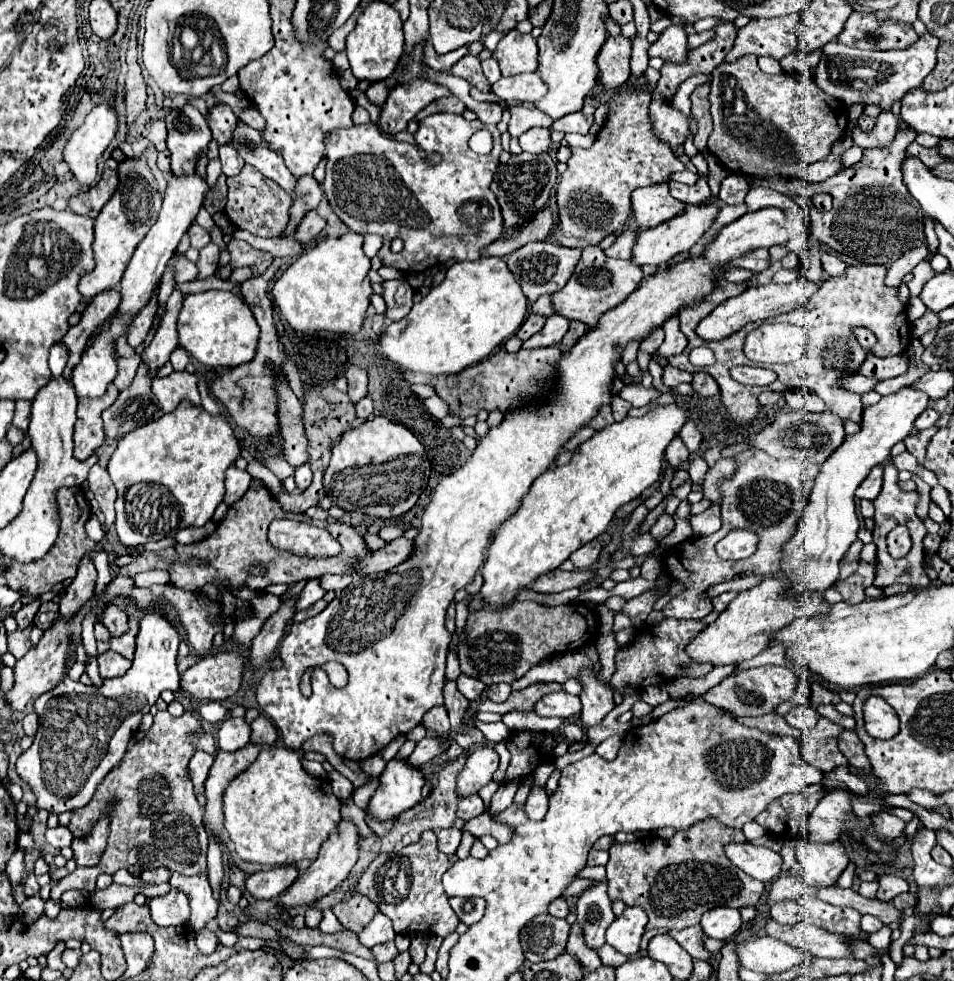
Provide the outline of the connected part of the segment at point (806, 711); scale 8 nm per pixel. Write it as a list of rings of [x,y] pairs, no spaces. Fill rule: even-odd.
[[[807,702],[807,704],[801,704],[801,706],[793,706],[791,710],[789,710],[789,714],[785,716],[785,720],[791,724],[791,726],[795,726],[795,728],[799,728],[799,730],[809,730],[809,728],[813,728],[815,724],[817,724],[817,712],[813,710],[813,706]]]

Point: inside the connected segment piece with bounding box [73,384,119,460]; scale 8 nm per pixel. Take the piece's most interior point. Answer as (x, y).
(89, 435)

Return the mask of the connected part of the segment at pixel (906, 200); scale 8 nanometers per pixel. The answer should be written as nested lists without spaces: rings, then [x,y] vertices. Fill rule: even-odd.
[[[905,128],[891,140],[885,148],[871,148],[863,152],[861,162],[837,172],[821,184],[805,184],[805,180],[789,180],[781,176],[751,180],[751,186],[765,186],[781,194],[799,194],[805,200],[811,200],[815,194],[825,192],[833,198],[833,208],[829,214],[819,214],[813,208],[813,222],[809,234],[815,236],[815,244],[823,244],[839,254],[845,254],[863,264],[883,264],[891,266],[901,254],[923,244],[923,212],[917,200],[909,196],[901,180],[901,160],[905,160],[907,146],[915,140],[917,130]]]

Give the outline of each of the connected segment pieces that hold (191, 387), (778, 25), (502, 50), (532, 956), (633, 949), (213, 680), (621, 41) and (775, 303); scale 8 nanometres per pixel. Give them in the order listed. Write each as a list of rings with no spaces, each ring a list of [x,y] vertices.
[[[171,372],[165,378],[155,378],[151,390],[159,400],[163,412],[173,412],[183,400],[189,400],[193,406],[199,406],[197,378],[189,372]]]
[[[799,14],[749,22],[745,28],[739,30],[735,46],[725,60],[731,62],[745,54],[755,54],[755,56],[767,54],[775,60],[781,60],[785,54],[795,52],[799,48],[795,36],[797,22],[799,22]]]
[[[511,30],[499,40],[493,52],[493,58],[499,62],[503,76],[535,72],[537,70],[537,40],[531,34],[521,34]]]
[[[549,914],[535,916],[521,930],[521,936],[519,936],[525,960],[529,962],[553,960],[555,956],[565,952],[567,936],[569,936],[567,920],[559,920]]]
[[[633,906],[623,912],[623,916],[615,918],[607,928],[607,944],[611,944],[617,952],[625,956],[633,956],[639,952],[639,942],[647,924],[647,914]]]
[[[223,650],[186,670],[180,686],[187,695],[201,702],[225,700],[239,690],[243,668],[245,658],[239,652]]]
[[[607,36],[601,52],[597,54],[597,68],[599,68],[599,84],[605,90],[619,88],[629,80],[631,70],[631,40],[625,36]]]
[[[799,276],[791,284],[773,284],[773,282],[769,282],[765,286],[751,286],[743,294],[721,302],[709,316],[705,316],[697,326],[697,334],[703,340],[727,338],[729,334],[743,328],[747,322],[755,322],[755,320],[763,320],[763,318],[771,318],[771,316],[795,310],[797,306],[805,304],[805,300],[809,300],[817,290],[819,290],[819,284],[815,284],[815,282],[811,282],[811,280],[803,278],[803,276]]]

